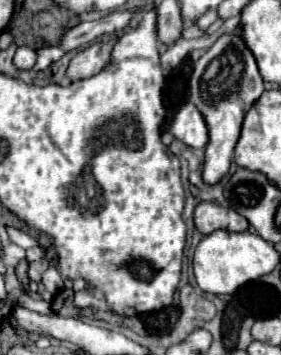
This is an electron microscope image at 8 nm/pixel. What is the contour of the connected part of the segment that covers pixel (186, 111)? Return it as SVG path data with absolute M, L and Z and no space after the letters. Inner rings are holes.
M187 102L174 117L172 127L170 127L172 135L180 141L184 141L186 145L194 147L194 149L204 149L208 143L208 127L206 121L202 117L202 113L196 109L196 105Z

